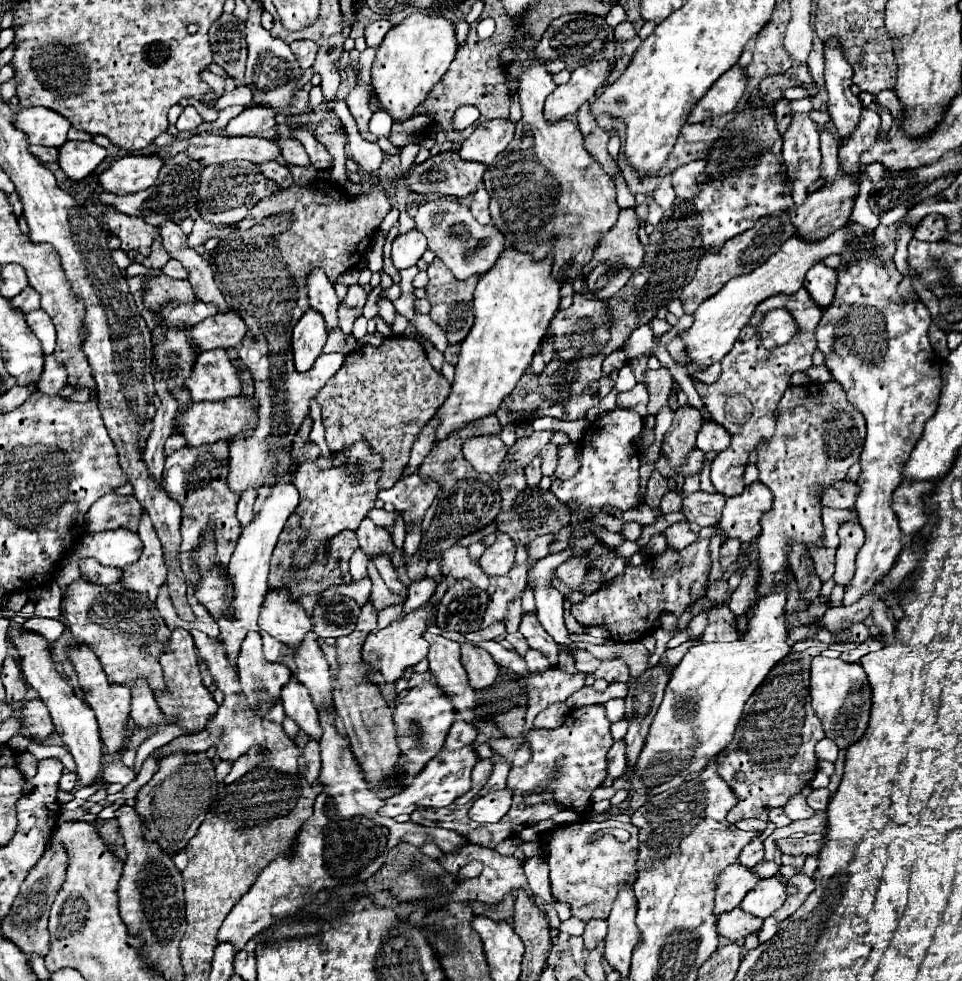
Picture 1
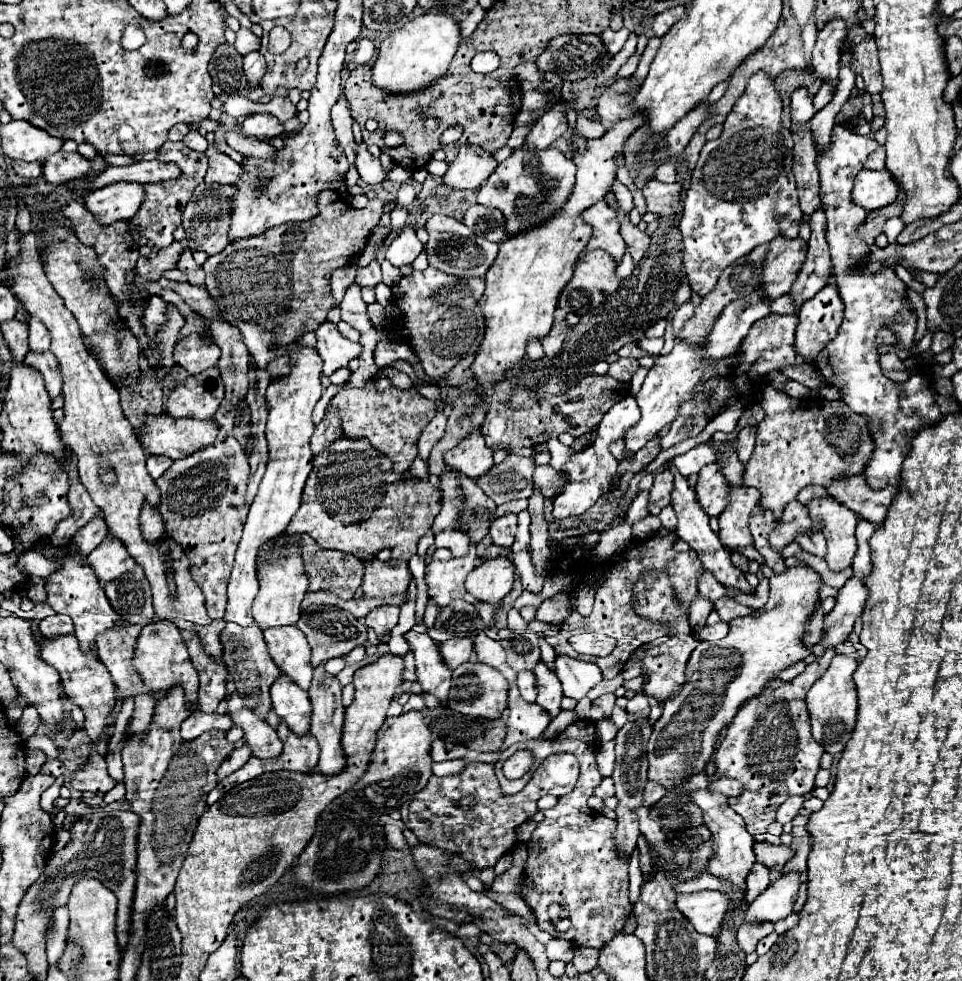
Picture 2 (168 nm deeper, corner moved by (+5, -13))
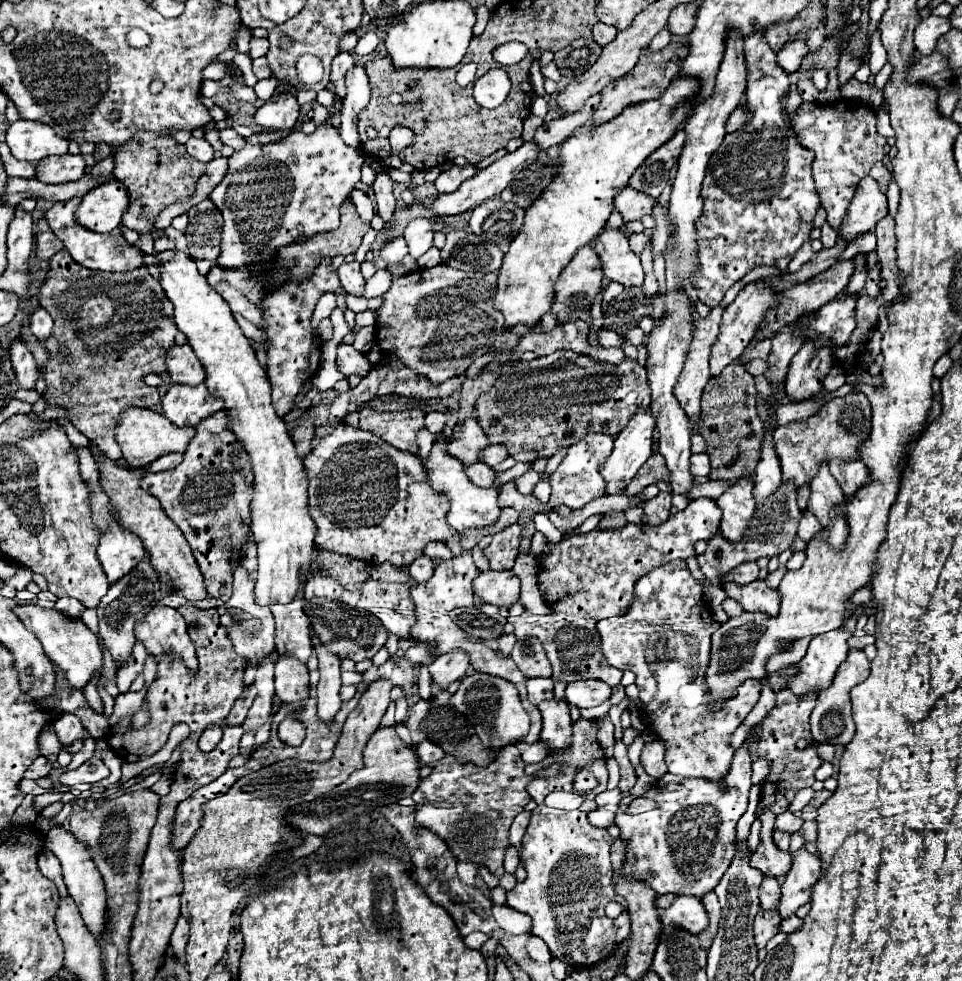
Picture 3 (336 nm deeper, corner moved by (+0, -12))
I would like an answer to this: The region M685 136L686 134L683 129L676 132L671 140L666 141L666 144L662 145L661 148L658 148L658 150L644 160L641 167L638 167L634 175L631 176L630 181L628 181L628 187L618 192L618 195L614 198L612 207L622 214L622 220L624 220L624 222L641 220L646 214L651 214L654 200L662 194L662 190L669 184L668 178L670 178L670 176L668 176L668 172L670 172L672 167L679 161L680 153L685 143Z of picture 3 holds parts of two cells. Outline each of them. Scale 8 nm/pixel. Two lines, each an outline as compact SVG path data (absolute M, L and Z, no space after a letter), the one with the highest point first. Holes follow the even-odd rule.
M681 129L674 134L671 140L666 141L666 144L650 154L641 164L641 167L638 167L634 175L631 176L628 187L643 195L657 199L662 194L662 190L669 184L668 178L670 176L668 176L668 172L679 161L685 136L686 134Z
M623 188L614 198L612 207L622 214L624 222L641 220L646 214L651 214L655 198L646 196L633 188Z

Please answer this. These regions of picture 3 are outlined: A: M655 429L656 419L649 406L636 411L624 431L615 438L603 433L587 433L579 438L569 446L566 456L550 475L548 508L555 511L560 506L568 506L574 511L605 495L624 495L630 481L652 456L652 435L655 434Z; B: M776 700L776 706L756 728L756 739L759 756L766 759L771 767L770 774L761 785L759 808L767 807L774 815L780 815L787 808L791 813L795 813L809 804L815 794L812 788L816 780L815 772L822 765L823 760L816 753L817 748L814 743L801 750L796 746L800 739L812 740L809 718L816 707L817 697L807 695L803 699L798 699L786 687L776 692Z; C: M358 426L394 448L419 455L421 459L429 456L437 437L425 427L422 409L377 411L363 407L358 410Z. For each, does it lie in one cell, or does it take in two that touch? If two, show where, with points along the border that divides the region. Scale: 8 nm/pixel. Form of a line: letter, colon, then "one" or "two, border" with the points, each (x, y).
A: two, border (614, 438), (609, 454), (598, 465), (598, 471), (605, 486), (603, 489), (605, 494)
B: two, border (811, 787), (802, 787), (791, 799), (789, 807)
C: two, border (424, 427), (416, 433), (418, 454)

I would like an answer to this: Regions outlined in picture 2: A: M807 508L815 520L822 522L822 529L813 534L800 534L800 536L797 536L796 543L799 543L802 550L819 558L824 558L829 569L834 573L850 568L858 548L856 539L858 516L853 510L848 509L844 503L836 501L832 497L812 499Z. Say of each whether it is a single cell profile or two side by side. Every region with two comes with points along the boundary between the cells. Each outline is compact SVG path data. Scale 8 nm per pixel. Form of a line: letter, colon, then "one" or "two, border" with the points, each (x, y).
A: two, border (821, 530), (826, 541), (824, 557)

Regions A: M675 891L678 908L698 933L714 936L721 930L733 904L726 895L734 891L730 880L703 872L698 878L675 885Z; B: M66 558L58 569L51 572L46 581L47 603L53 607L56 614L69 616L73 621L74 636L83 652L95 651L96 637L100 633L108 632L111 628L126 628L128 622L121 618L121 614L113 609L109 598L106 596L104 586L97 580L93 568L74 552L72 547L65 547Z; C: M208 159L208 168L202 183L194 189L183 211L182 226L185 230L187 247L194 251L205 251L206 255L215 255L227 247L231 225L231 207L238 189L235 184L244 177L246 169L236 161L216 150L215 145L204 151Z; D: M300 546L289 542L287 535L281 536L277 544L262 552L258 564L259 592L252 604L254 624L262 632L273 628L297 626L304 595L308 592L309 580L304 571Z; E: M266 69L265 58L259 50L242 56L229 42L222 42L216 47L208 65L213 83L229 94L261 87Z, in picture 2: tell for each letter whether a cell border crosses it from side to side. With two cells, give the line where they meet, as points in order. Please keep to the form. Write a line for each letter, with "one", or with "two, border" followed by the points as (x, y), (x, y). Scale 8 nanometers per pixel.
A: two, border (725, 894), (720, 890), (702, 889), (678, 895)
B: one
C: two, border (204, 181), (232, 183), (234, 185)
D: one
E: two, border (243, 56), (242, 71), (248, 87)

